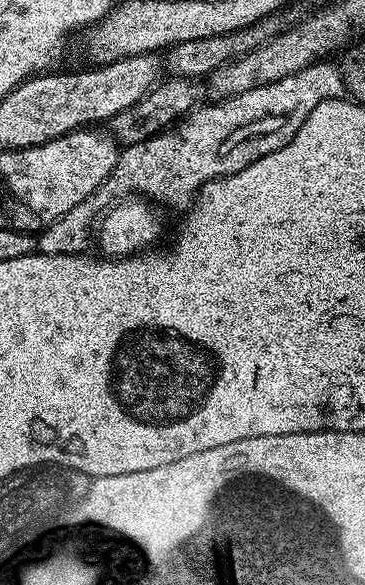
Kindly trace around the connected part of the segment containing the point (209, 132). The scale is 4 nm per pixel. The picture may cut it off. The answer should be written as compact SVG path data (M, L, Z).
M315 65L300 73L292 73L292 77L284 77L272 85L260 85L256 89L248 89L248 93L240 93L231 99L214 101L211 107L199 106L181 121L175 122L169 129L153 135L148 141L140 141L136 145L125 148L119 154L112 173L91 195L84 197L80 205L68 209L64 217L52 221L50 227L43 227L37 236L38 251L43 255L81 255L87 250L90 239L92 243L92 228L96 221L115 206L119 201L131 197L155 199L166 207L182 207L193 200L196 192L212 179L221 179L252 165L252 161L260 161L260 157L268 157L268 153L276 153L304 125L308 113L316 109L325 99L343 98L342 72L337 66Z

